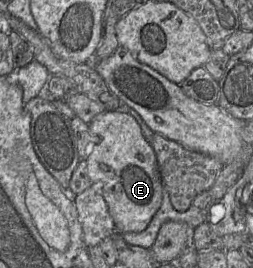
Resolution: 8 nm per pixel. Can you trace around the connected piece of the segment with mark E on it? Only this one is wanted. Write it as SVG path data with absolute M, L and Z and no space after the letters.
M106 110L94 117L88 125L90 132L100 138L100 142L92 148L85 159L88 177L92 183L102 183L103 196L117 233L123 235L127 232L144 231L162 203L163 183L154 149L144 138L138 122L122 111Z

